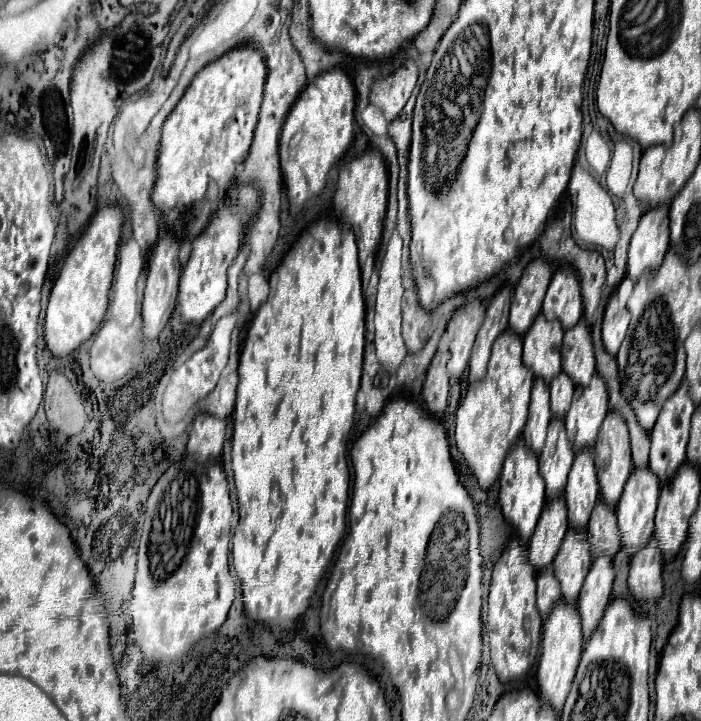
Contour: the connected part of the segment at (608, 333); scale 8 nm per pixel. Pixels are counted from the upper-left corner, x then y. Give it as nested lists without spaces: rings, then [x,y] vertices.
[[[612,294],[606,312],[604,312],[604,322],[602,322],[602,342],[608,354],[616,356],[630,324],[630,312],[628,308],[618,306],[618,296]]]

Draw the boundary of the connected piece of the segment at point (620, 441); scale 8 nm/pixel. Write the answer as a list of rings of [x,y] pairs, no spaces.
[[[608,412],[594,446],[594,462],[598,470],[600,496],[614,508],[628,476],[632,474],[630,438],[626,420],[618,412]]]

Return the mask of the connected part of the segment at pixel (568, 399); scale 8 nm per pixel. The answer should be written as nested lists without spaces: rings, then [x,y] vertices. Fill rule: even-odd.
[[[562,372],[550,382],[550,404],[552,404],[552,416],[564,420],[568,414],[568,408],[572,404],[572,392],[574,392],[574,382]]]

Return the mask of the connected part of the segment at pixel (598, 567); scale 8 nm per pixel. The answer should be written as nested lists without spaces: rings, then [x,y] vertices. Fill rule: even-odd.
[[[608,556],[596,558],[584,580],[584,588],[582,588],[580,600],[578,600],[578,614],[582,618],[584,640],[590,640],[592,632],[596,630],[596,626],[600,624],[600,620],[604,616],[604,610],[610,602],[612,582],[614,582],[612,558],[608,558]]]

